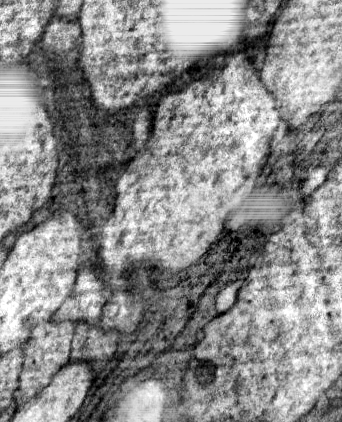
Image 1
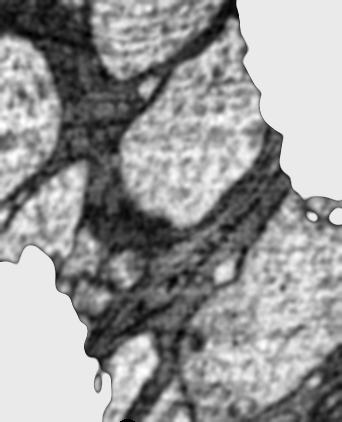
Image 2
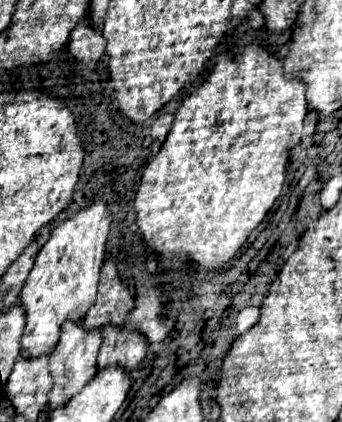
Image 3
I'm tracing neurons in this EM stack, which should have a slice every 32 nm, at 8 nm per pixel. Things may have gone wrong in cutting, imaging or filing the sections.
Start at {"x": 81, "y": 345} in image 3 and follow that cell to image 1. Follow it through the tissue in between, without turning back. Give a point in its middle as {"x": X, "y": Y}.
{"x": 50, "y": 347}

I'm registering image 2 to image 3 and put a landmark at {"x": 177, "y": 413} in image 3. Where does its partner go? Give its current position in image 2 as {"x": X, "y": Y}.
{"x": 137, "y": 352}

